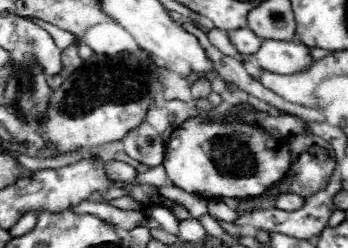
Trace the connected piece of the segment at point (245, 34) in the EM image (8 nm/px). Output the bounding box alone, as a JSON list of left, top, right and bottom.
[228,28,260,54]

